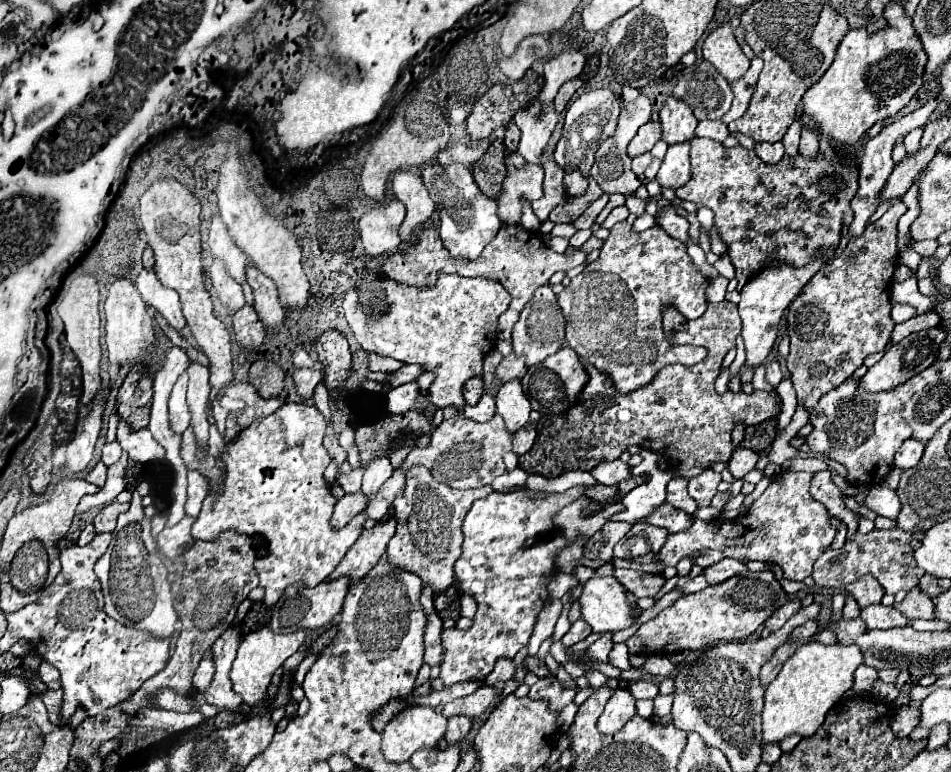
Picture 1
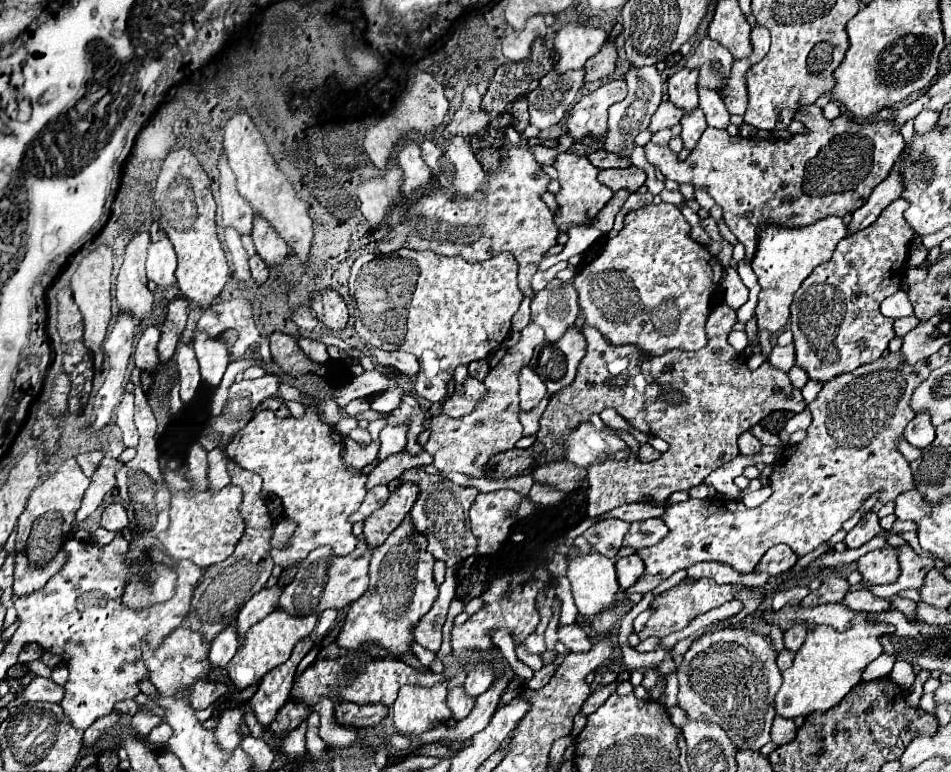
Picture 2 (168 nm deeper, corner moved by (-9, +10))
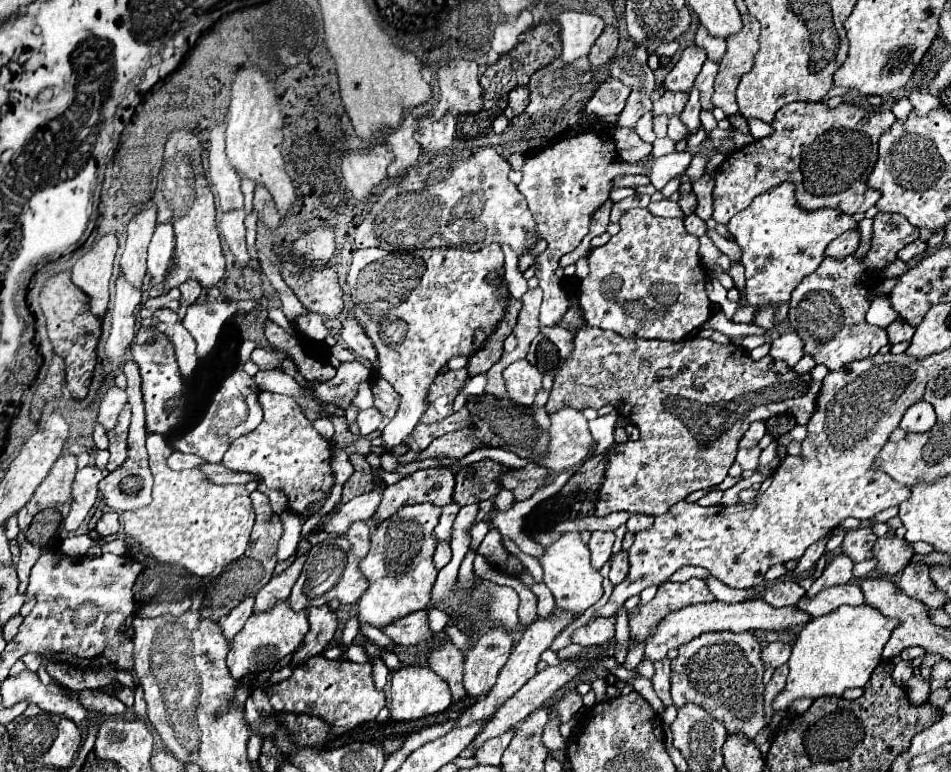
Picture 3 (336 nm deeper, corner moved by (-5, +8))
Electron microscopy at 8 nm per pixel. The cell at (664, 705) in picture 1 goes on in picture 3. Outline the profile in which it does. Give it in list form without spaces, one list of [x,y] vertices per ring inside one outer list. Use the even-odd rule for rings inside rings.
[[[667,657],[663,661],[655,663],[653,689],[655,689],[657,697],[663,701],[663,705],[669,707],[671,705],[671,661]]]

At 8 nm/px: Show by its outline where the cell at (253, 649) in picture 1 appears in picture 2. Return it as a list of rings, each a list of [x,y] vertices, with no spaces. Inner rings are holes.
[[[279,609],[269,613],[265,619],[261,619],[259,623],[255,623],[247,633],[245,639],[241,643],[241,647],[237,649],[235,657],[229,661],[227,671],[229,677],[233,681],[233,685],[237,689],[245,689],[249,685],[255,685],[263,679],[265,673],[269,673],[271,669],[275,669],[277,665],[285,663],[289,659],[289,653],[293,651],[293,645],[301,639],[311,635],[311,631],[317,625],[317,617],[315,615],[307,615],[307,617],[293,617],[287,611]]]

